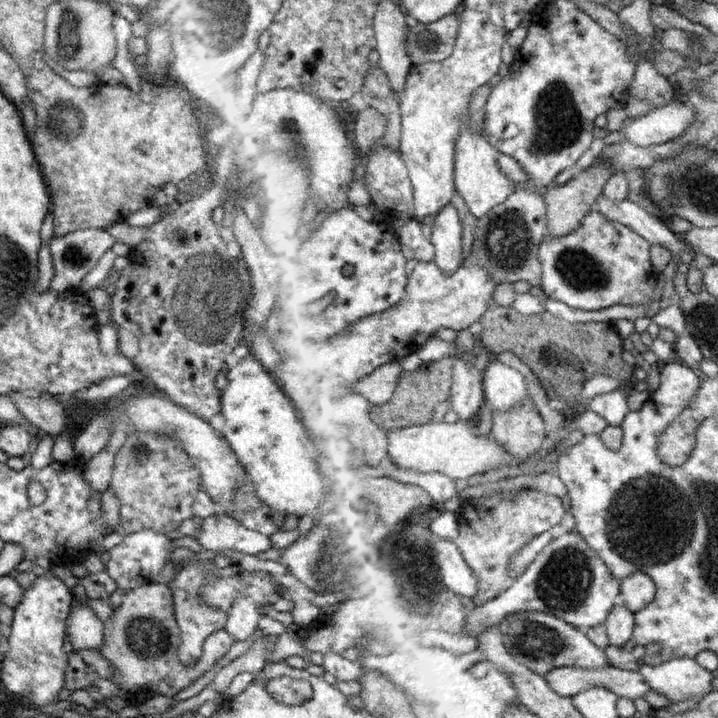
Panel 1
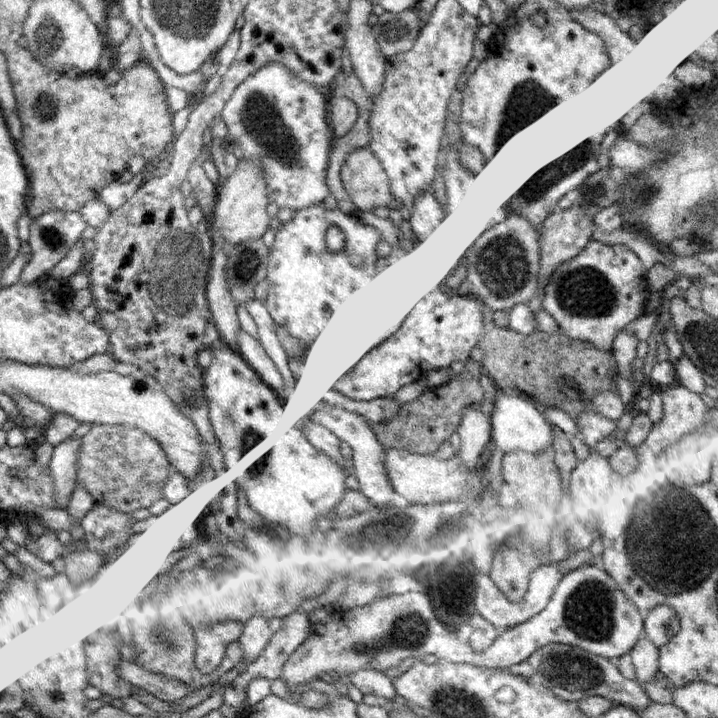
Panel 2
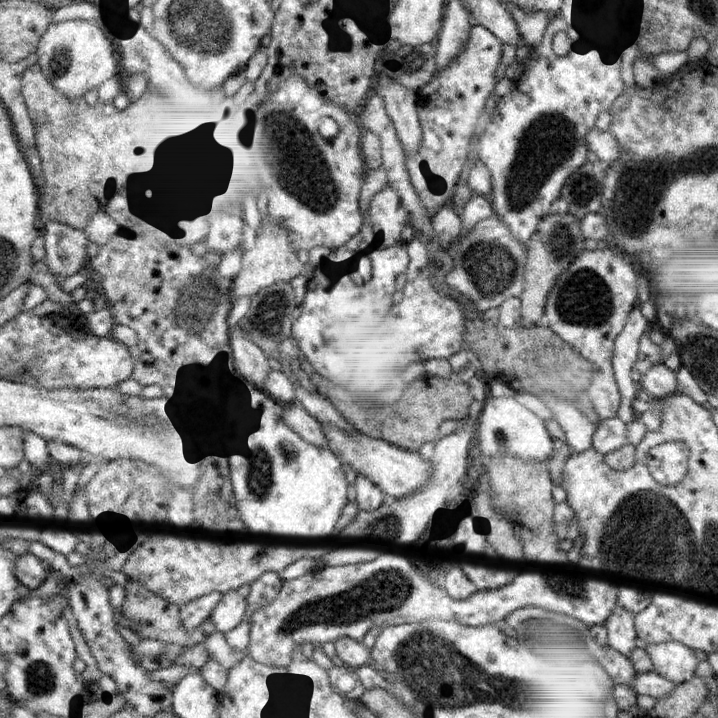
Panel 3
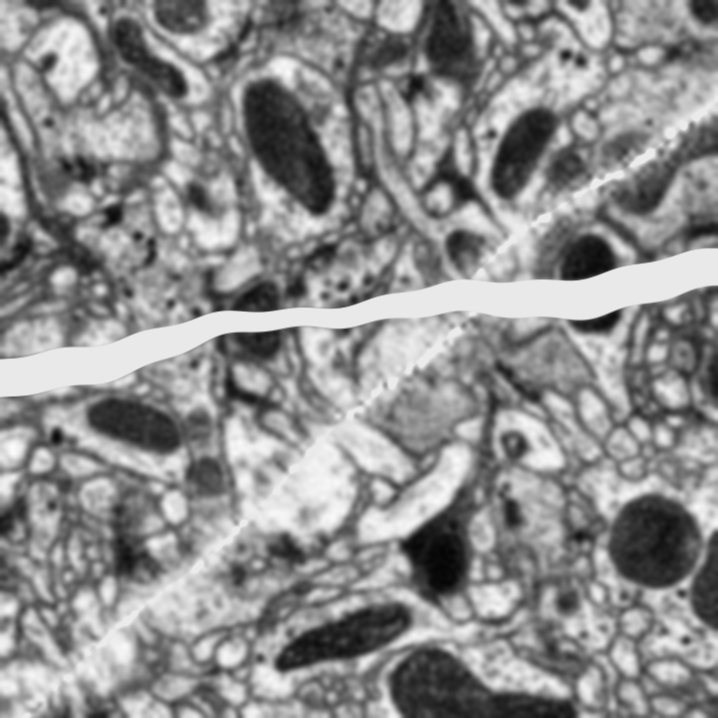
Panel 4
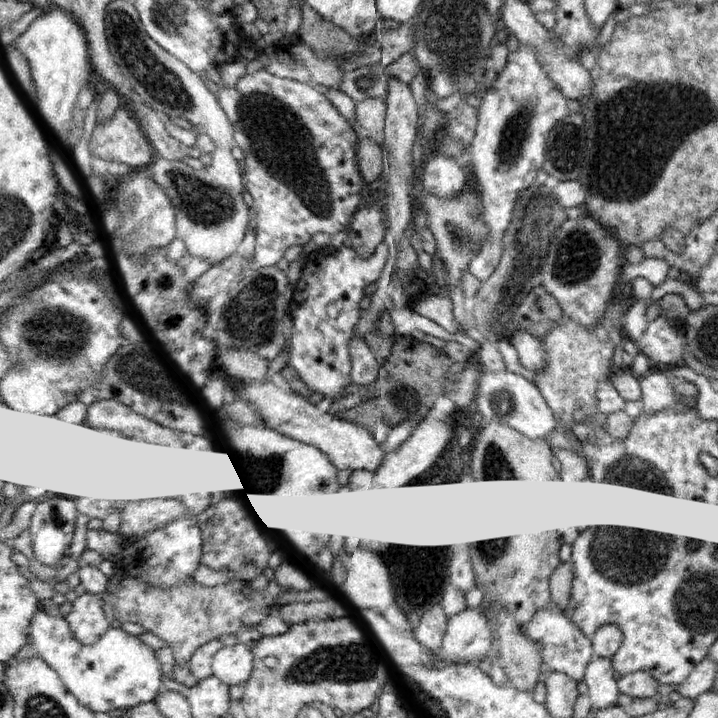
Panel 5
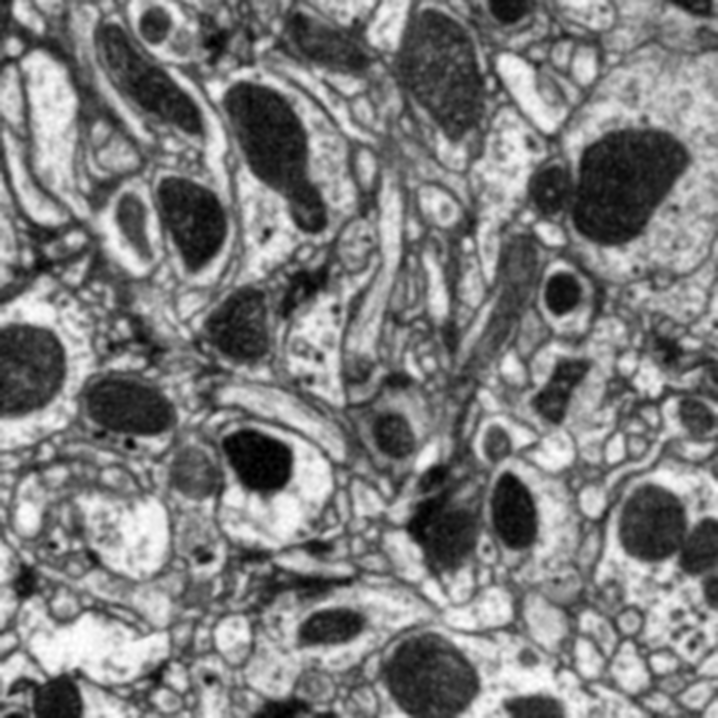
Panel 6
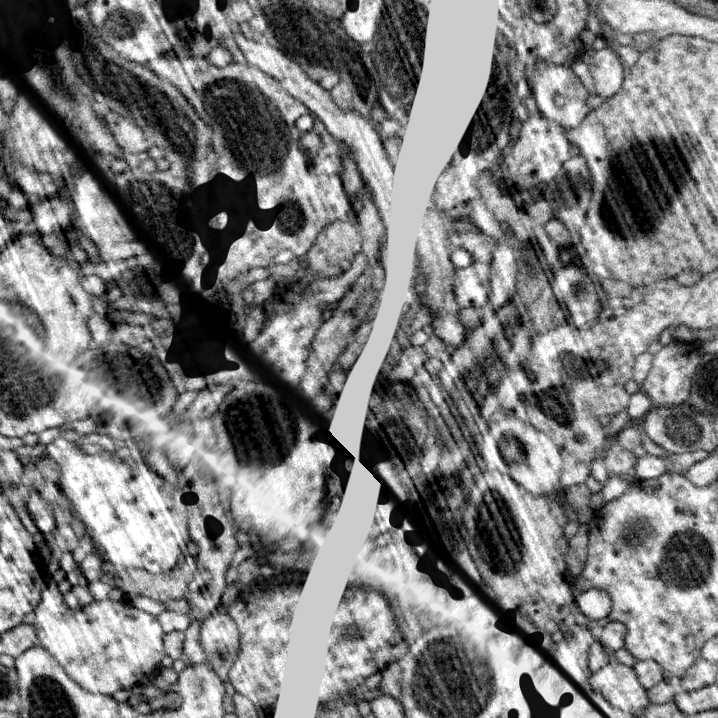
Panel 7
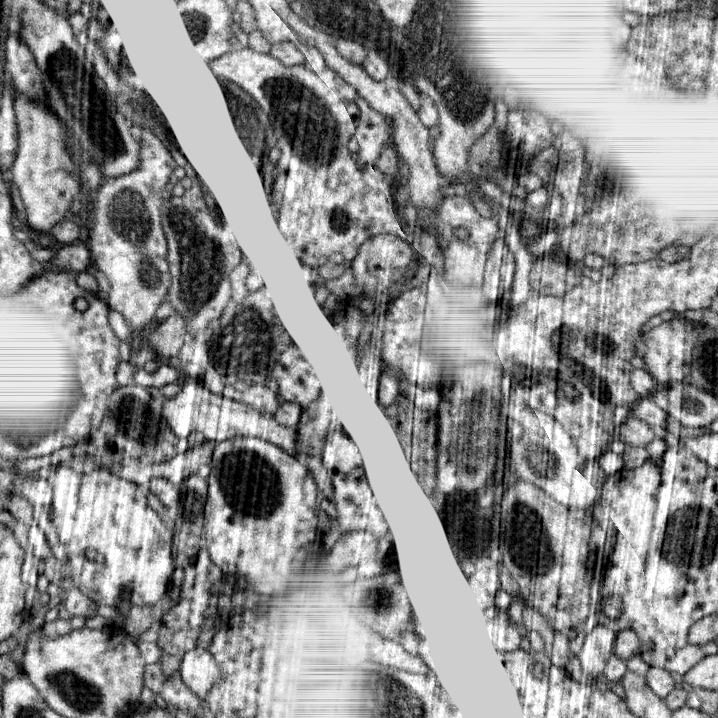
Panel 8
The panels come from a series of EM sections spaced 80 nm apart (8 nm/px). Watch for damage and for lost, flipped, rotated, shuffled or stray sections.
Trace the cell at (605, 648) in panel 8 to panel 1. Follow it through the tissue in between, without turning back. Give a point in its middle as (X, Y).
(597, 706)

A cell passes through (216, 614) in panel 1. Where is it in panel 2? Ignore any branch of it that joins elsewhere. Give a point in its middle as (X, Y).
(211, 640)

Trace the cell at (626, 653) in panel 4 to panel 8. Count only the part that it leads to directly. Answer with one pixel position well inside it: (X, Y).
(641, 700)

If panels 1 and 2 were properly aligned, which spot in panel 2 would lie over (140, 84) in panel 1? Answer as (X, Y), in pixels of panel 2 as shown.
(118, 64)

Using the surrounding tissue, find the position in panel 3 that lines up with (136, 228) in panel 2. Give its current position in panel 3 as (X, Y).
(155, 253)

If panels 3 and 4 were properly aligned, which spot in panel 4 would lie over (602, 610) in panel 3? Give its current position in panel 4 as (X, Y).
(606, 633)

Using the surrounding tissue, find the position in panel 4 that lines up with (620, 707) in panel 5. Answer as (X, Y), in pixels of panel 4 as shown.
(644, 690)

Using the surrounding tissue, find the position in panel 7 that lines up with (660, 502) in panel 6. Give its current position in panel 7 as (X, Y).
(644, 512)

